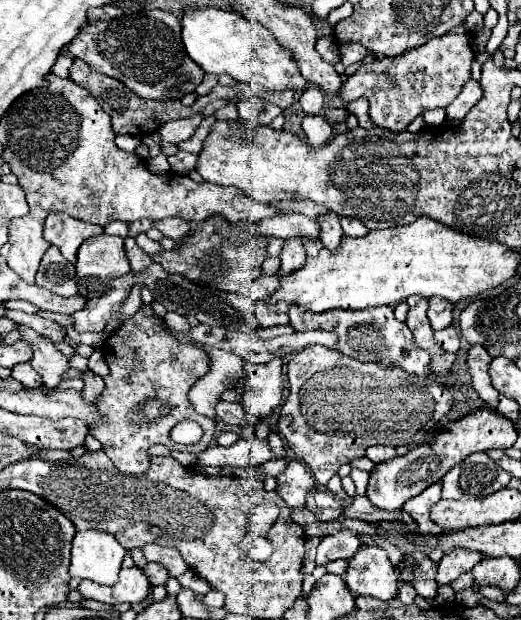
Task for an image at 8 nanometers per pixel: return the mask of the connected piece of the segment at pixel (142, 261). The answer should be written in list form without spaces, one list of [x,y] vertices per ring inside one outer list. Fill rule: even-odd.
[[[128,236],[128,238],[124,240],[124,246],[126,246],[126,256],[128,256],[128,260],[130,260],[132,272],[140,272],[140,270],[144,270],[146,266],[152,264],[152,258],[150,258],[144,250],[140,250],[140,248],[136,246],[134,238]]]

